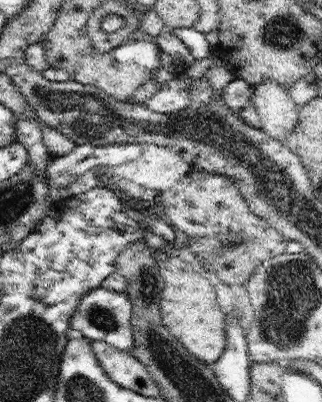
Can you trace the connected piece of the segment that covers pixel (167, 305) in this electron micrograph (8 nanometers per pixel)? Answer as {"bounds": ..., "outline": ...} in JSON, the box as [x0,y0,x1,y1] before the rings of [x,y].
{"bounds":[158,257,227,367],"outline":[[[179,257],[158,261],[159,274],[165,282],[164,291],[159,300],[162,322],[170,334],[178,339],[186,350],[202,362],[213,367],[222,356],[227,343],[225,318],[216,298],[215,288],[202,275],[194,272],[190,263]]]}

